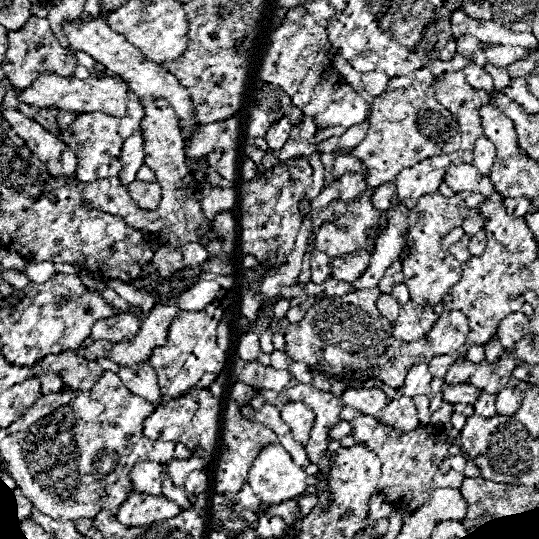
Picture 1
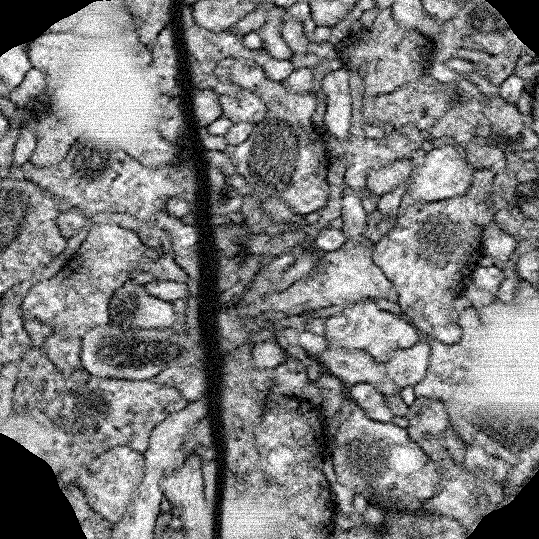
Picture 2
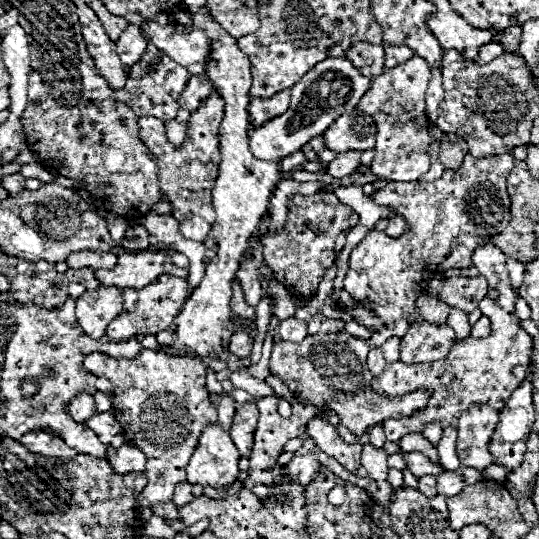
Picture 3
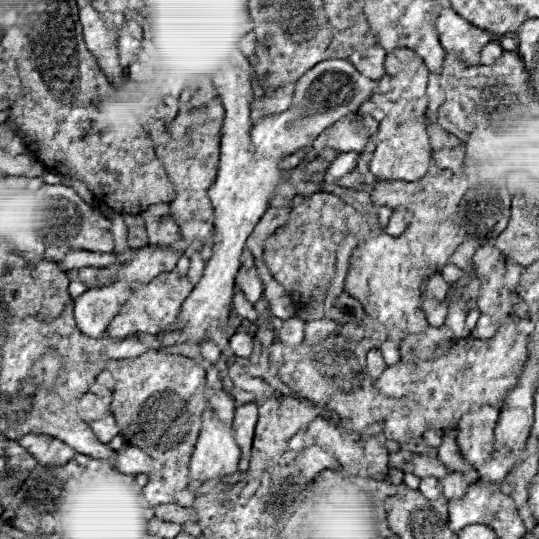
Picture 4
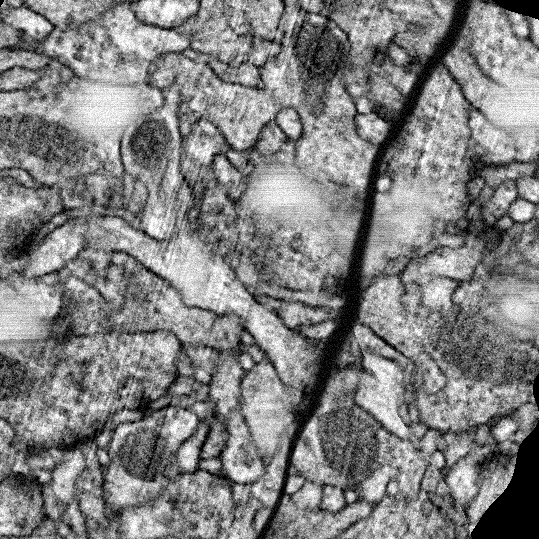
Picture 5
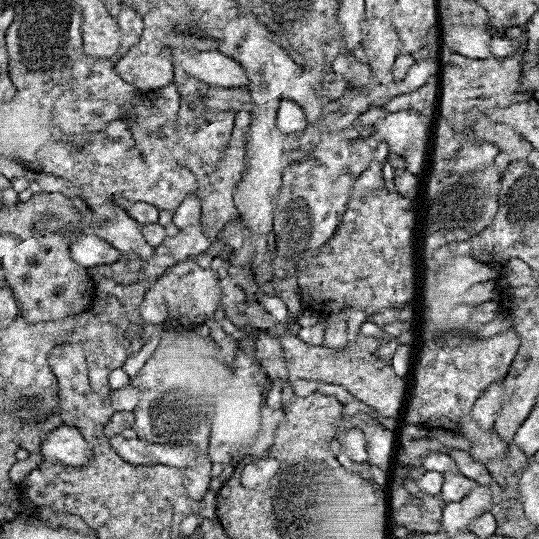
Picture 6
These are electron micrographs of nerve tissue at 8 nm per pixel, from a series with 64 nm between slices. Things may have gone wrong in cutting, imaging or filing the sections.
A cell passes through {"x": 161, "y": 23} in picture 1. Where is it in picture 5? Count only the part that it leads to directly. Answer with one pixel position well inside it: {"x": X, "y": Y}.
{"x": 4, "y": 215}

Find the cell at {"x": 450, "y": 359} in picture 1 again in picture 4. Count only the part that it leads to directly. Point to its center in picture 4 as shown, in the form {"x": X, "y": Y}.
{"x": 475, "y": 373}

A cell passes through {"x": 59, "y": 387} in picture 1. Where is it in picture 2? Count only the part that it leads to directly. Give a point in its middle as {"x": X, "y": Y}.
{"x": 455, "y": 446}

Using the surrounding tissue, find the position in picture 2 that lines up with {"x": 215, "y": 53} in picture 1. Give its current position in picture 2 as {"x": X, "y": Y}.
{"x": 112, "y": 420}

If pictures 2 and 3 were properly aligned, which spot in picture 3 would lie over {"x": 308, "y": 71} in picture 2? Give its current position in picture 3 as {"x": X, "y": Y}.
{"x": 375, "y": 446}

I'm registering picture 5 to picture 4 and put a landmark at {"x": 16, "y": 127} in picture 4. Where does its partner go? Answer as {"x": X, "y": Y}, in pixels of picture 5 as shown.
{"x": 41, "y": 444}

